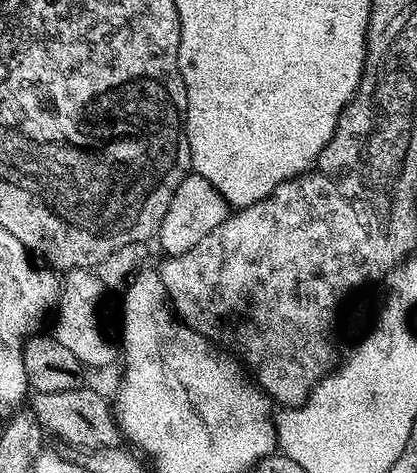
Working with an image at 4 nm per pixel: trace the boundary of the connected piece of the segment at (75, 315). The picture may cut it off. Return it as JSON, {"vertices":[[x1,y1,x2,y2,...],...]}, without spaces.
{"vertices":[[92,268,70,269,64,274,59,285,59,292,55,302,57,322,51,328,51,334,59,343,63,343,81,364,90,369,105,369,113,360,118,360,119,349,105,338,101,330,101,321,97,312,101,309,101,300,107,297,107,291,99,279,99,275]]}

